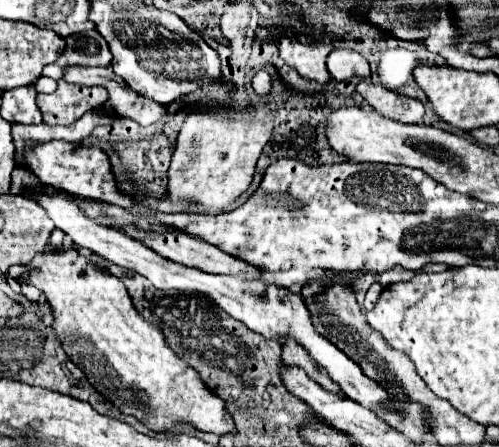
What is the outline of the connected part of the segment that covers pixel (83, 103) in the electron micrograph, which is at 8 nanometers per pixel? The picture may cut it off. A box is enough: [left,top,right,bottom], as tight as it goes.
[37,80,107,126]

